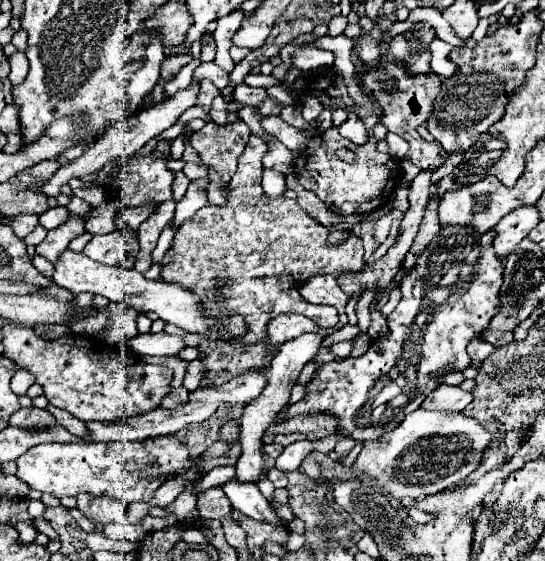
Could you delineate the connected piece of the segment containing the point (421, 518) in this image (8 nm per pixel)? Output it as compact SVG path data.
M410 506L410 508L406 508L406 512L408 512L408 516L416 522L416 524L428 524L428 522L432 522L436 516L434 514L428 514L428 512L422 512L422 510L416 510L414 506Z

